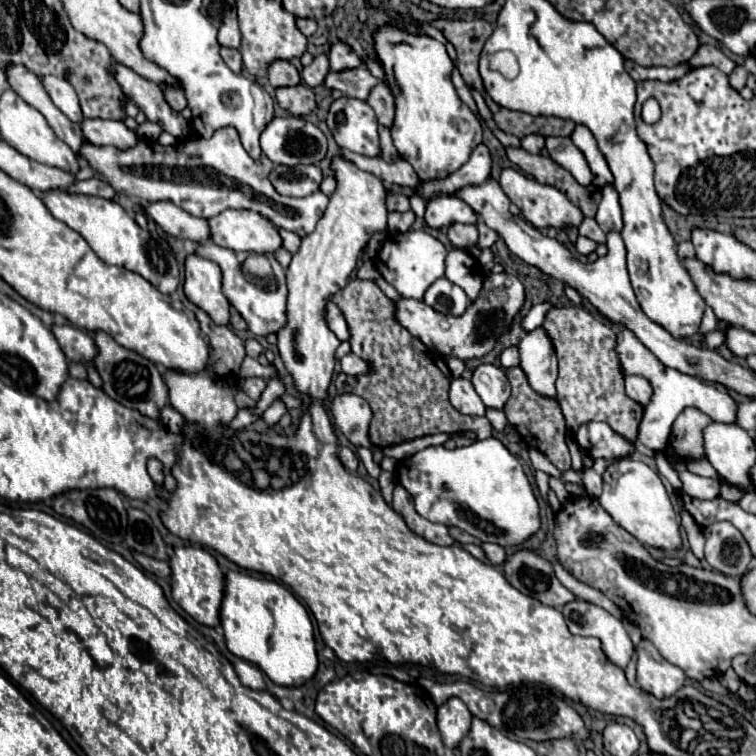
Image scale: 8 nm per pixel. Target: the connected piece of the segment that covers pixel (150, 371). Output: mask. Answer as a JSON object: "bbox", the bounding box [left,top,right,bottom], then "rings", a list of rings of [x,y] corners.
{"bbox":[95,330,169,420],"rings":[[[97,330],[95,332],[95,342],[99,346],[99,356],[95,358],[95,368],[97,368],[97,372],[103,378],[103,392],[107,396],[111,396],[113,400],[121,402],[123,406],[135,408],[143,416],[149,416],[149,418],[155,418],[157,420],[159,418],[159,410],[169,400],[169,392],[167,392],[167,386],[163,382],[163,376],[161,376],[159,368],[151,360],[143,358],[141,354],[119,346],[103,330]]]}

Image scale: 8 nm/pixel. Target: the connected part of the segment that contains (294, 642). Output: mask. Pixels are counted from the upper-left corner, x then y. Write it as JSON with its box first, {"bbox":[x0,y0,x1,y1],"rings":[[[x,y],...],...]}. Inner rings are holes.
{"bbox":[219,570,319,686],"rings":[[[229,570],[223,580],[223,596],[219,616],[231,654],[251,662],[281,686],[299,686],[315,676],[319,660],[313,624],[303,604],[287,588],[275,580]]]}

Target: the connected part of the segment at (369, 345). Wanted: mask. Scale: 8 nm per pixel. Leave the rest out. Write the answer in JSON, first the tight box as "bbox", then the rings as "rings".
{"bbox":[333,278,493,448],"rings":[[[351,278],[349,284],[337,292],[333,296],[333,302],[343,310],[349,330],[351,330],[351,350],[353,354],[357,354],[359,358],[367,360],[371,370],[355,376],[353,382],[335,382],[339,392],[351,392],[361,396],[363,400],[369,402],[371,410],[373,410],[373,418],[371,418],[371,426],[369,426],[369,440],[373,446],[377,448],[387,448],[387,446],[395,446],[419,436],[427,436],[427,434],[439,434],[439,432],[461,432],[461,430],[475,430],[477,436],[489,438],[493,434],[493,428],[489,424],[489,420],[483,418],[475,418],[475,416],[465,416],[459,414],[447,394],[449,394],[449,384],[451,384],[451,372],[447,368],[441,366],[441,358],[433,352],[429,352],[423,342],[419,342],[419,338],[411,336],[407,330],[403,330],[403,326],[399,326],[399,320],[395,318],[395,304],[393,300],[389,300],[383,290],[373,282],[373,280],[359,280],[359,278]]]}

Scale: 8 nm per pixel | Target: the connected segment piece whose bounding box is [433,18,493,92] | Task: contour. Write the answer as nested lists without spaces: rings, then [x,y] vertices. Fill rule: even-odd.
[[[437,20],[433,22],[435,28],[439,28],[445,38],[455,46],[457,60],[459,60],[459,72],[467,86],[475,86],[479,92],[483,92],[481,76],[477,70],[479,54],[483,50],[483,44],[493,32],[493,26],[487,20]]]

